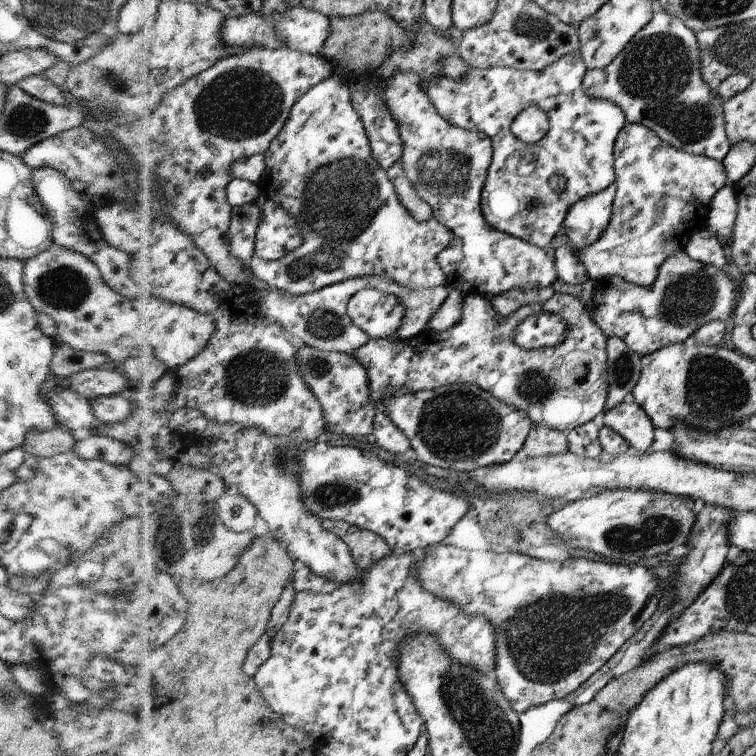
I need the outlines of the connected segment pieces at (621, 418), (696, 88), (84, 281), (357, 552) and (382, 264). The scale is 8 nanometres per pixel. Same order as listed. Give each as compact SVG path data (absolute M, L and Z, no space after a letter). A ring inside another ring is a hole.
M622 402L601 415L603 426L612 428L627 441L631 449L646 453L654 438L654 426L636 402Z
M667 11L656 12L647 25L624 48L617 59L602 69L587 70L583 80L588 96L614 101L627 116L627 122L646 125L660 138L676 149L694 155L703 155L723 161L731 152L730 138L726 134L723 101L711 91L702 74L702 54L695 33L679 17Z
M55 243L41 254L36 254L24 262L24 292L36 314L46 314L56 323L55 335L58 340L78 351L99 353L108 356L109 361L122 364L131 357L160 358L170 370L189 364L197 358L216 332L216 318L209 313L193 310L192 307L174 304L168 300L143 296L130 299L114 292L100 276L96 264Z
M326 519L322 522L332 534L336 534L351 546L352 554L356 556L362 570L367 570L370 565L376 565L388 558L392 552L388 540L370 530L363 530L342 520Z
M336 73L331 78L324 80L324 82L318 84L315 88L312 88L312 90L296 104L295 111L292 112L292 118L290 122L288 122L288 126L284 132L276 138L275 143L271 145L270 151L266 156L268 156L268 170L264 172L263 180L260 180L258 184L261 189L261 194L270 196L276 204L280 204L286 212L290 212L290 214L296 218L298 226L302 228L304 244L300 244L300 248L296 248L294 252L290 251L285 258L279 260L266 261L254 255L249 269L256 278L267 283L272 289L285 291L288 294L292 294L292 296L302 296L312 292L323 291L323 289L328 286L339 284L352 278L373 275L392 278L392 280L396 280L398 286L404 286L404 288L410 288L410 290L412 290L412 288L418 290L418 288L446 286L446 273L444 273L442 266L439 264L439 256L451 247L454 234L434 218L430 218L430 220L426 220L426 222L420 222L420 220L416 220L416 218L412 216L412 212L408 212L407 206L400 200L395 182L388 177L388 169L384 168L384 166L380 164L380 160L376 158L376 152L374 152L374 148L372 148L372 140L370 134L368 134L367 125L364 124L363 117L359 114L359 110L355 108L351 88L342 75Z

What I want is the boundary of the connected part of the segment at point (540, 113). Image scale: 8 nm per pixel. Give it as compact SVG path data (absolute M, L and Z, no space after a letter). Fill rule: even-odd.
M535 105L522 110L511 125L511 132L524 143L539 142L548 130L549 119L546 112Z

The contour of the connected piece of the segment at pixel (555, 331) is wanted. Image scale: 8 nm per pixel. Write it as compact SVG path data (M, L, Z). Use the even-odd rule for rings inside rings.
M542 312L542 314L530 314L527 320L524 320L515 332L514 341L510 344L515 344L522 349L538 349L543 347L554 348L558 346L564 338L568 338L568 324L562 316L558 314L552 314L552 312Z

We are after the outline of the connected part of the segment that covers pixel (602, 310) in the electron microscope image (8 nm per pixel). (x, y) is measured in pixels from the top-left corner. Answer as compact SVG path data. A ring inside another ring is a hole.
M685 251L676 252L676 256L664 262L653 284L634 285L618 276L595 281L591 318L607 338L618 336L642 358L660 348L691 339L712 320L728 320L735 308L738 288L722 269L700 264Z

